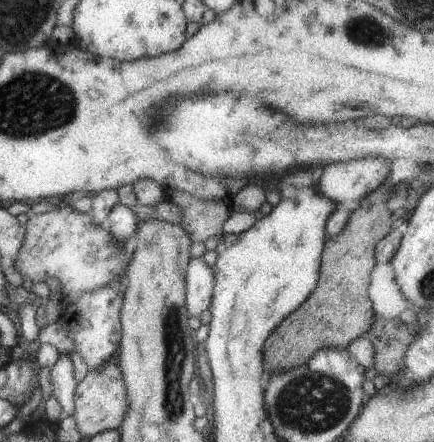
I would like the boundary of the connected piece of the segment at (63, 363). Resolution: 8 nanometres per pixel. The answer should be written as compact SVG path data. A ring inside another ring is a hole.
M62 355L51 368L50 382L53 393L61 404L65 416L72 415L75 411L75 390L77 381L74 377L74 365L69 355Z

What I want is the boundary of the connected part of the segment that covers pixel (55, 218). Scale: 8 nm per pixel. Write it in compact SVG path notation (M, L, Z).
M61 203L46 213L29 214L25 225L25 239L13 260L14 268L33 282L40 282L46 278L57 278L59 292L67 304L74 303L83 292L96 292L107 285L117 286L118 277L125 274L130 260L125 254L125 244L117 241L113 234L101 224L95 223L89 213L83 213L72 208L71 204Z

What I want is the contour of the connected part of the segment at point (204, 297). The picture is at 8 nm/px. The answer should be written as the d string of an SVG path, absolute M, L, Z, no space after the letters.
M203 257L191 260L187 266L185 303L189 316L200 316L209 308L213 297L215 276Z

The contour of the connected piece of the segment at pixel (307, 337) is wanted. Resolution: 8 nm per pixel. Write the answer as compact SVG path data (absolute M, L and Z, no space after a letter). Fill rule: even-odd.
M387 182L380 185L375 191L365 196L365 201L350 213L347 225L336 236L329 235L325 240L320 276L314 292L308 296L308 300L296 308L266 340L264 344L264 358L268 360L268 372L278 368L294 368L306 364L319 350L330 347L347 347L355 338L362 336L371 328L373 319L373 304L369 297L371 285L371 272L377 265L375 259L376 245L390 231L392 231L393 211L388 209L388 198L394 192L394 185Z

